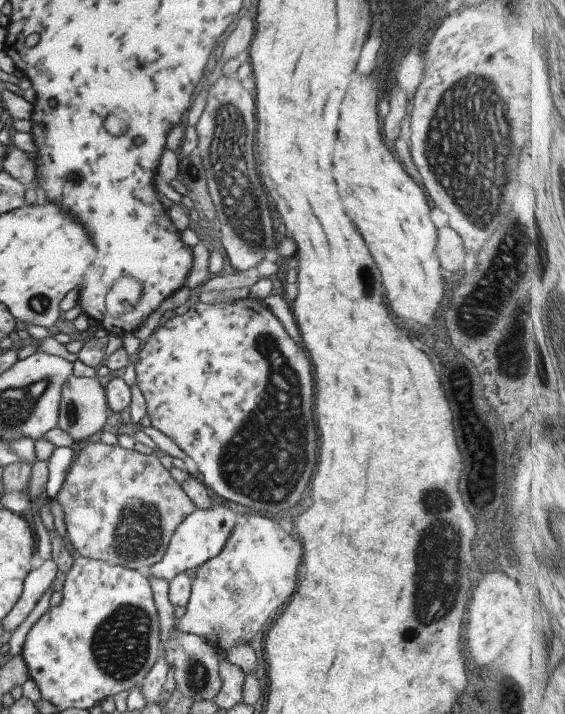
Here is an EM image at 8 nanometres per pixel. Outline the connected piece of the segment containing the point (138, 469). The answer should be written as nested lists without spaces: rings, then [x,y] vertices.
[[[101,441],[86,444],[77,458],[71,460],[55,500],[63,513],[69,542],[78,556],[137,571],[146,571],[161,560],[178,524],[196,509],[181,485],[171,478],[170,472],[153,454],[145,455],[135,449],[106,445]]]

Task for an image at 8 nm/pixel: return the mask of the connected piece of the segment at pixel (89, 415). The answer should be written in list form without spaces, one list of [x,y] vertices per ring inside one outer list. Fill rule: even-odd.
[[[71,375],[61,384],[56,427],[69,434],[75,442],[81,442],[91,434],[99,432],[107,420],[105,391],[97,380],[97,376],[87,378]]]

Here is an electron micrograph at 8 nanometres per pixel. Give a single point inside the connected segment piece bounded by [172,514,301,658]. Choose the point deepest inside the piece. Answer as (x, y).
(234, 594)

